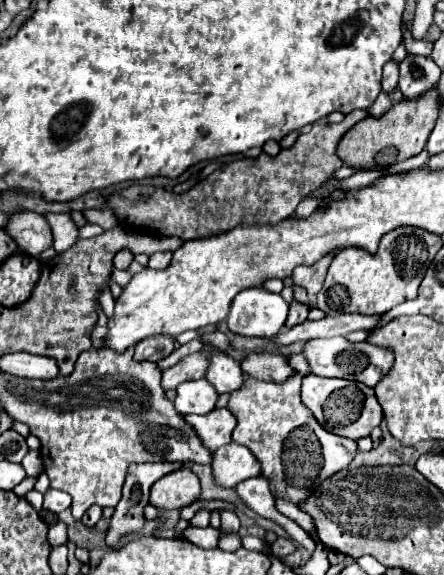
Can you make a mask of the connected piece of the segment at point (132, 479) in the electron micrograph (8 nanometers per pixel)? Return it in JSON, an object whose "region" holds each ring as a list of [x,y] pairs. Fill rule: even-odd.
{"region":[[[136,463],[136,465],[130,465],[126,483],[124,483],[124,491],[122,491],[122,499],[116,505],[114,517],[110,519],[110,529],[108,529],[108,537],[106,537],[108,545],[114,545],[126,533],[134,533],[134,531],[142,529],[142,525],[146,521],[142,511],[148,505],[150,487],[160,477],[164,477],[180,467],[184,467],[184,463]]]}

